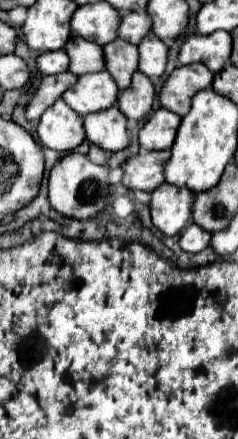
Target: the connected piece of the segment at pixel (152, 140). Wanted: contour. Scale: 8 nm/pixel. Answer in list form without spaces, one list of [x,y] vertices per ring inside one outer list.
[[[159,108],[139,132],[141,148],[169,150],[169,146],[173,146],[173,138],[177,136],[179,124],[181,124],[179,114],[173,114],[171,110],[165,110],[165,108]]]

